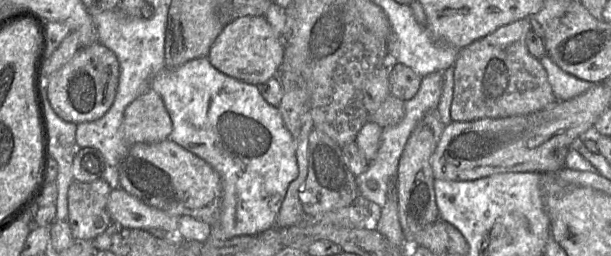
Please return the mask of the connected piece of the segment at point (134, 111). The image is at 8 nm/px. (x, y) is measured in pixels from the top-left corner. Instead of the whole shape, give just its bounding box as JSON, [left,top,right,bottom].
[122,88,172,146]

